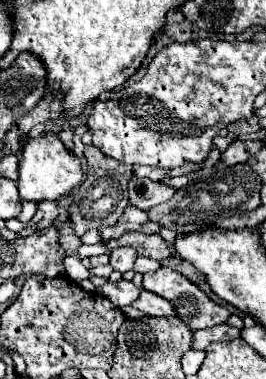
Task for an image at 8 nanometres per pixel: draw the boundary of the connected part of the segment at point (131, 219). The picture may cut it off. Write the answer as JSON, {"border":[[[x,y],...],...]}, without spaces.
{"border":[[[128,204],[126,210],[124,210],[124,214],[120,216],[120,220],[118,220],[114,226],[104,226],[104,228],[100,228],[104,240],[120,238],[124,232],[130,232],[130,230],[144,232],[144,234],[154,234],[154,232],[160,230],[160,224],[152,222],[144,210]]]}

